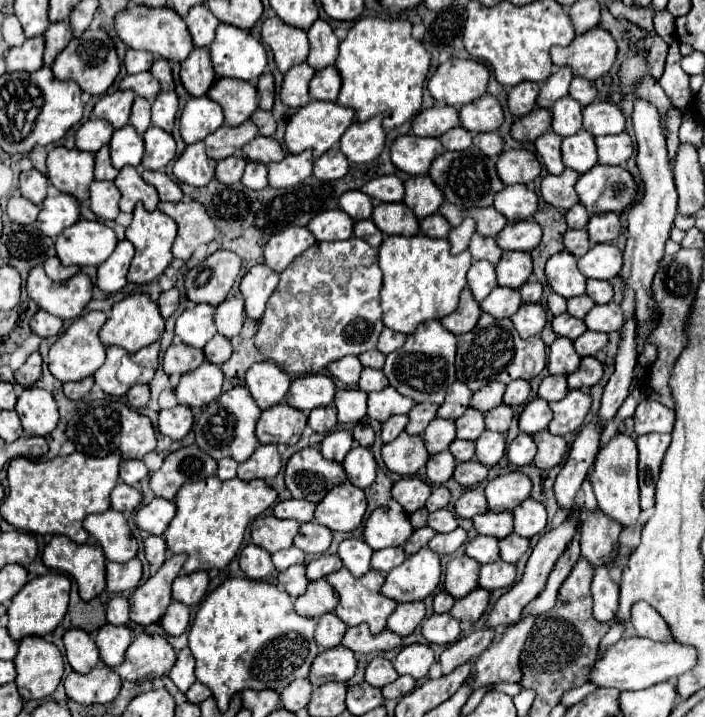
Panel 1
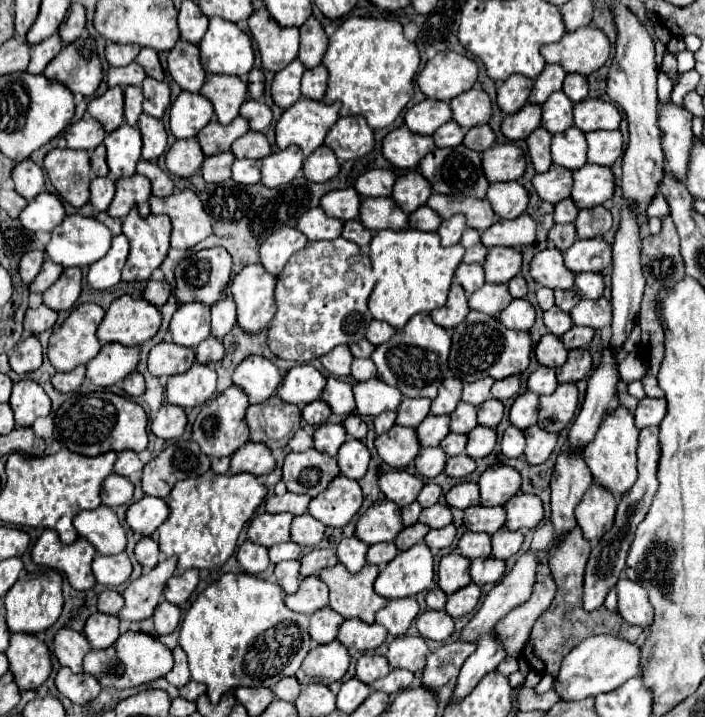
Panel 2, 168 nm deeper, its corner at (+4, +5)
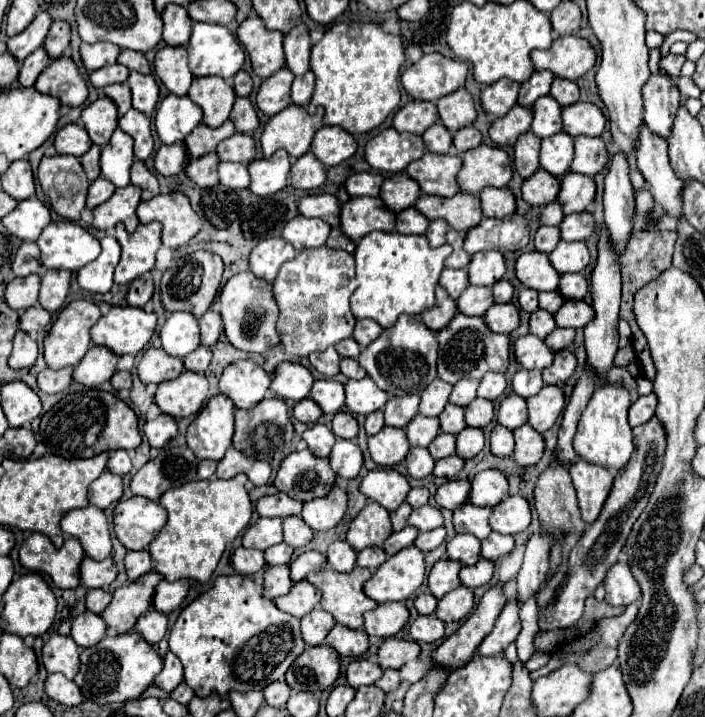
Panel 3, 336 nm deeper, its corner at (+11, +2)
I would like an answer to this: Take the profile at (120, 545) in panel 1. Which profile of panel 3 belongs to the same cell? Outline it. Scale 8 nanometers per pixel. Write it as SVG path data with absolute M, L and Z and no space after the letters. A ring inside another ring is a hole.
M92 504L80 510L76 508L62 518L60 526L64 534L80 540L84 556L92 560L104 560L112 552L108 520L100 508Z

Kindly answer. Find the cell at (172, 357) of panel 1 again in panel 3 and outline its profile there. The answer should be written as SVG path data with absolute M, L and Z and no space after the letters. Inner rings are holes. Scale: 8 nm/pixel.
M148 348L138 364L138 378L144 384L160 384L166 380L174 380L184 372L184 364L180 358L168 356L162 348Z

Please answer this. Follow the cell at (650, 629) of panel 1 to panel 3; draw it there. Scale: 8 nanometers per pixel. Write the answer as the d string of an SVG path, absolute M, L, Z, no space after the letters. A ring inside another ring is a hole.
M616 562L604 578L606 602L610 606L630 606L640 598L640 586L636 584L626 562Z

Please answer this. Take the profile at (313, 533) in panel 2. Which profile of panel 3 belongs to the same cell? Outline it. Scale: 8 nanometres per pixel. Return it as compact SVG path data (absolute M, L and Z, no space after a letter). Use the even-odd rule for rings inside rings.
M290 516L284 518L284 542L290 544L292 548L302 548L312 540L314 532L310 526L300 516Z

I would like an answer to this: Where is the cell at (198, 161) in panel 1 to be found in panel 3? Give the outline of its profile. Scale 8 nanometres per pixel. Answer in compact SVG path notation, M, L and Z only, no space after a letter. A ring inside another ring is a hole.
M174 142L170 146L160 146L154 154L154 170L162 176L176 176L188 164L188 152L184 142Z

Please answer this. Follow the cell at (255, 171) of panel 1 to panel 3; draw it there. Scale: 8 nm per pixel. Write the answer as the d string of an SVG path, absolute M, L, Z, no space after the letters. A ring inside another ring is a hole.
M220 162L218 164L218 178L224 186L228 186L232 190L248 188L248 184L250 184L248 168L244 164L234 164L234 162Z

